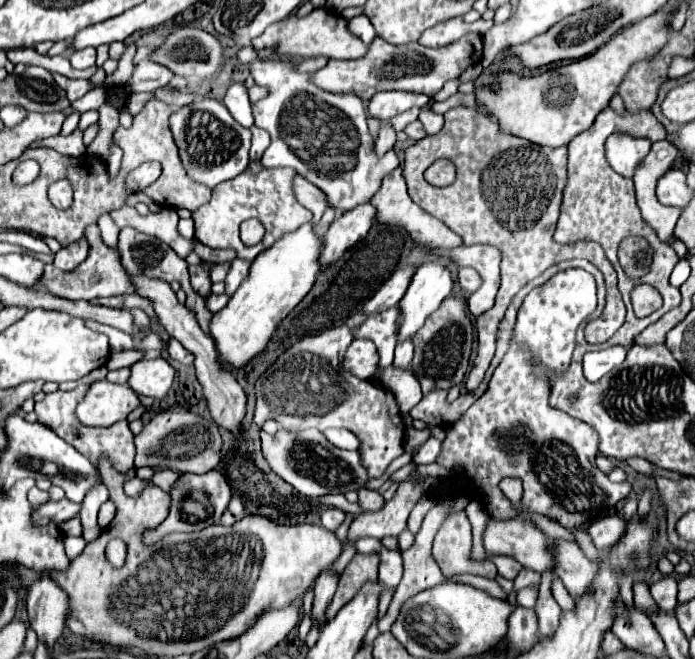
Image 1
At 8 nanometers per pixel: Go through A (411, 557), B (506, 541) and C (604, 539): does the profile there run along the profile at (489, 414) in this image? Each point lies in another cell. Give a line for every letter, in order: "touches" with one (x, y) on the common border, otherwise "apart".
A: touches (452, 500)
B: touches (502, 519)
C: touches (594, 518)

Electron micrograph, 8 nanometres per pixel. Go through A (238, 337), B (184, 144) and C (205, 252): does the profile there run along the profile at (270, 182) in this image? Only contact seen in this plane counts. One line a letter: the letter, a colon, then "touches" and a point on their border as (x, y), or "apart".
A: touches (280, 236)
B: touches (230, 178)
C: touches (217, 248)

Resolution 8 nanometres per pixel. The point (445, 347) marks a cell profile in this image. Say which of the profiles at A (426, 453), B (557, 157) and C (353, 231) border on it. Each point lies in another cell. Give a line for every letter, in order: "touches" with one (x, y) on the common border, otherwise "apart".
A: apart
B: touches (474, 328)
C: apart

